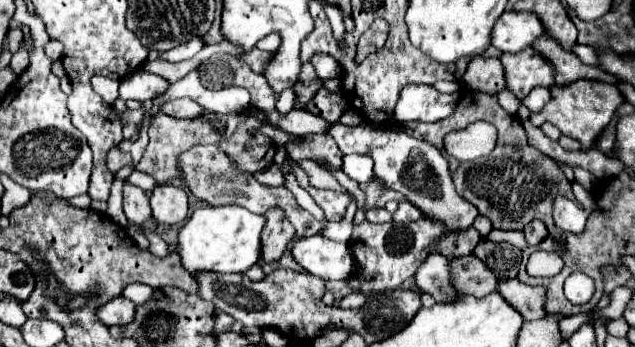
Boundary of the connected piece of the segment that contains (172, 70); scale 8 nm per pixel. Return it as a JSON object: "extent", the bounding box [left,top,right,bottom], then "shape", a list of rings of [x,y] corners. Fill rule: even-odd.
{"extent":[140,40,244,83],"shape":[[[222,40],[222,42],[218,42],[218,44],[204,46],[198,54],[188,60],[170,63],[159,58],[154,61],[147,60],[140,68],[144,71],[160,75],[169,83],[172,83],[176,82],[176,80],[180,80],[180,78],[186,76],[188,72],[194,70],[194,68],[197,68],[203,62],[206,62],[207,58],[212,57],[214,53],[230,52],[230,50],[232,50],[232,52],[238,52],[238,56],[244,52],[244,48],[242,48],[240,44]]]}

